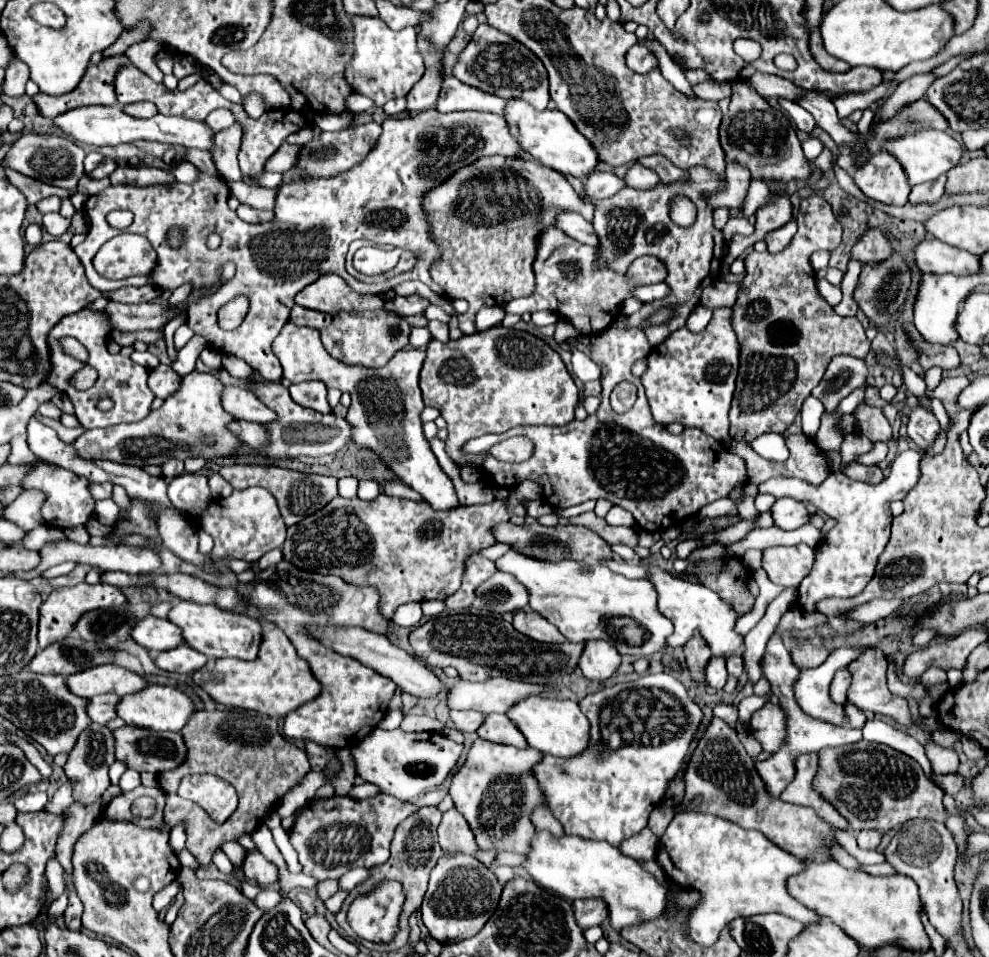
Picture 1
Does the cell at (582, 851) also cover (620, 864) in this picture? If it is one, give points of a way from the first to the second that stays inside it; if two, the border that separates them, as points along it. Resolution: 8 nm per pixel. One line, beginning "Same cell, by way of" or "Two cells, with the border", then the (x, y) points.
Same cell, by way of (601, 855)

